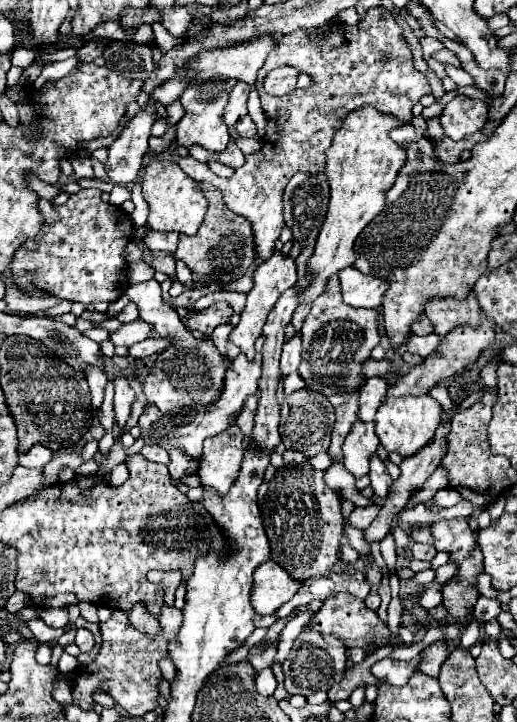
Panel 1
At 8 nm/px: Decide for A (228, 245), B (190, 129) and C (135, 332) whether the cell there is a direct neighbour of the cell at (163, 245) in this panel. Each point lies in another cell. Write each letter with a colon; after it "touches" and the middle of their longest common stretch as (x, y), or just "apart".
A: touches (177, 245)
B: apart
C: apart

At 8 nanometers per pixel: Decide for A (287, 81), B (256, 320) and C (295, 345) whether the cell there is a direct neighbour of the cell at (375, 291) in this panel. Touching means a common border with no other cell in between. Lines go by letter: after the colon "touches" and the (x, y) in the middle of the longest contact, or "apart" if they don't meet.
A: apart
B: apart
C: apart

